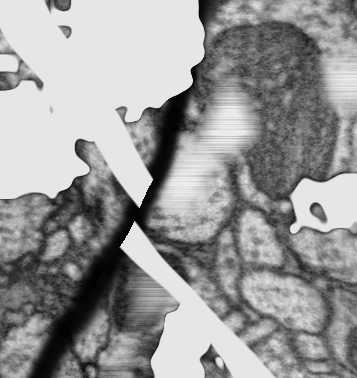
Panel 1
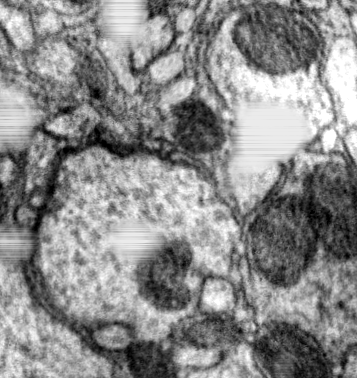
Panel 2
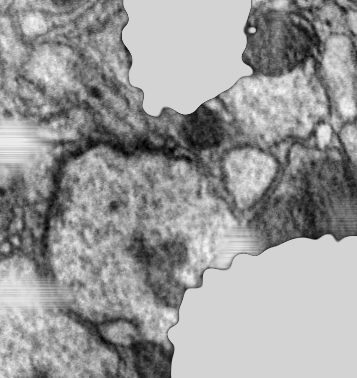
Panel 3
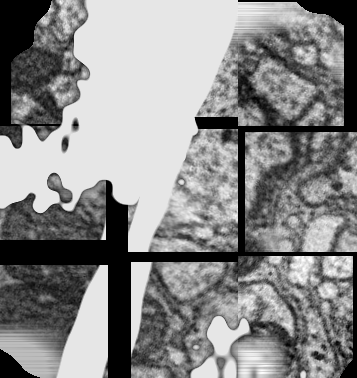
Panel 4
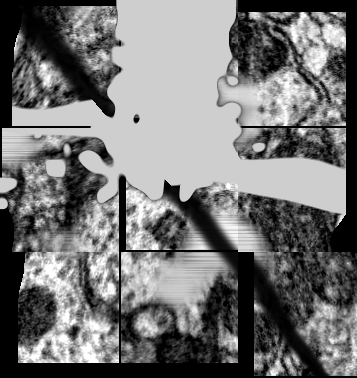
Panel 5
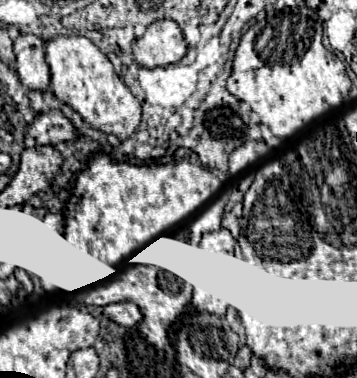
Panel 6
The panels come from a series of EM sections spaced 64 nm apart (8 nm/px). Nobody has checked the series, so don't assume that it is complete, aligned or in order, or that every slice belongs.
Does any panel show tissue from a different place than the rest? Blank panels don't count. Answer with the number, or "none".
1

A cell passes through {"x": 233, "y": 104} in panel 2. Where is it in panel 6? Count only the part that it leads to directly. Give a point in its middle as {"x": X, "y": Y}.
{"x": 281, "y": 67}

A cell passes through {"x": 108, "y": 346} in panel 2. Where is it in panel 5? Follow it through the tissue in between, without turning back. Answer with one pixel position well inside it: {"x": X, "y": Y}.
{"x": 156, "y": 323}

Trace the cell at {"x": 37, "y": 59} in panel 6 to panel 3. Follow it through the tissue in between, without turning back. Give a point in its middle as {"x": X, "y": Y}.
{"x": 12, "y": 50}

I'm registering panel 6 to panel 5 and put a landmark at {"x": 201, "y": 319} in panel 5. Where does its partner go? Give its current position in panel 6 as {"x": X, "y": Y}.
{"x": 161, "y": 328}

